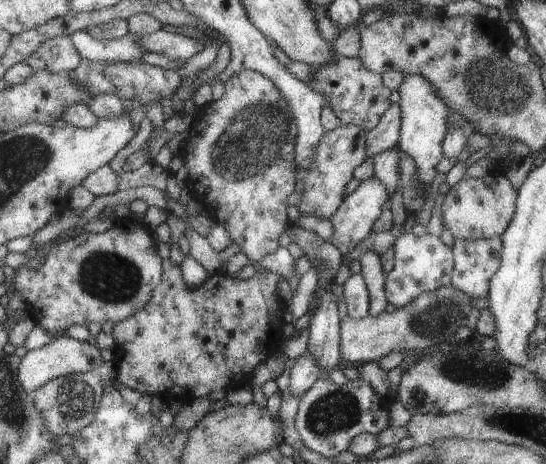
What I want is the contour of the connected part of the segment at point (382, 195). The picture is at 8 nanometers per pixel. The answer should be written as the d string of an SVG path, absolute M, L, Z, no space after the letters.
M373 176L362 180L329 218L333 225L331 244L342 255L353 250L372 230L387 199L388 192L383 183Z

